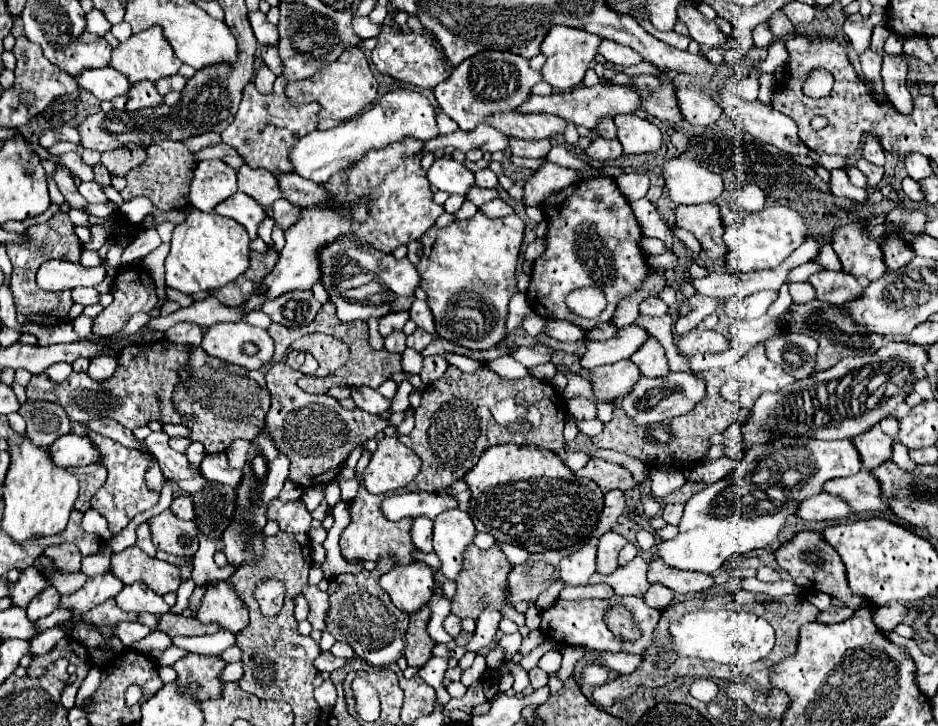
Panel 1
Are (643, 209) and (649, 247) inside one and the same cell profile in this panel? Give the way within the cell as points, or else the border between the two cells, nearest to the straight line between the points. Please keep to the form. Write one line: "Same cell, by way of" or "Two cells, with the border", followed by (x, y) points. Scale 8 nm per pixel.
Two cells, with the border (646, 236), (658, 237), (660, 238), (660, 240), (663, 240), (665, 243), (670, 245)

